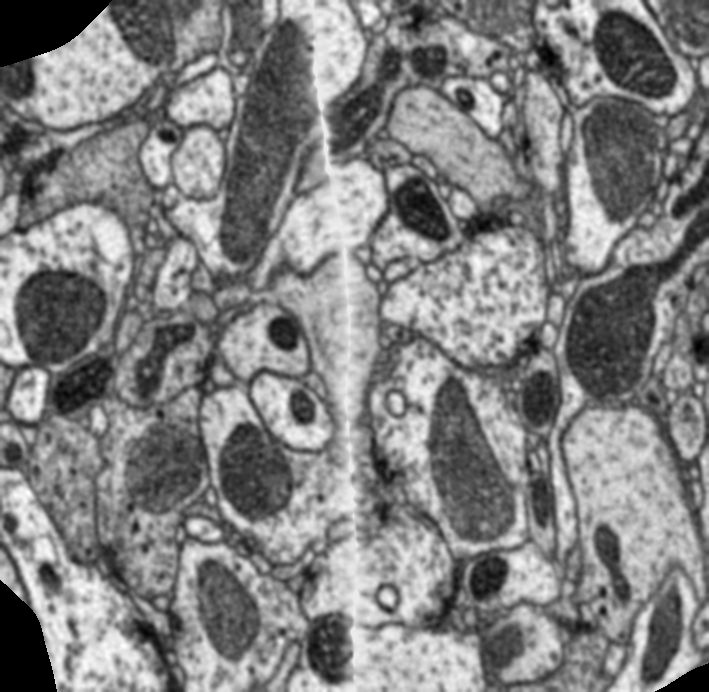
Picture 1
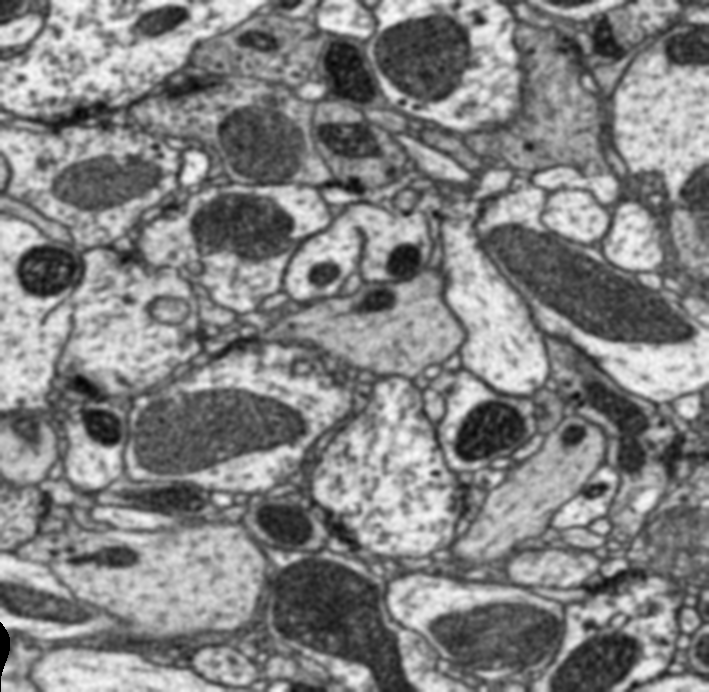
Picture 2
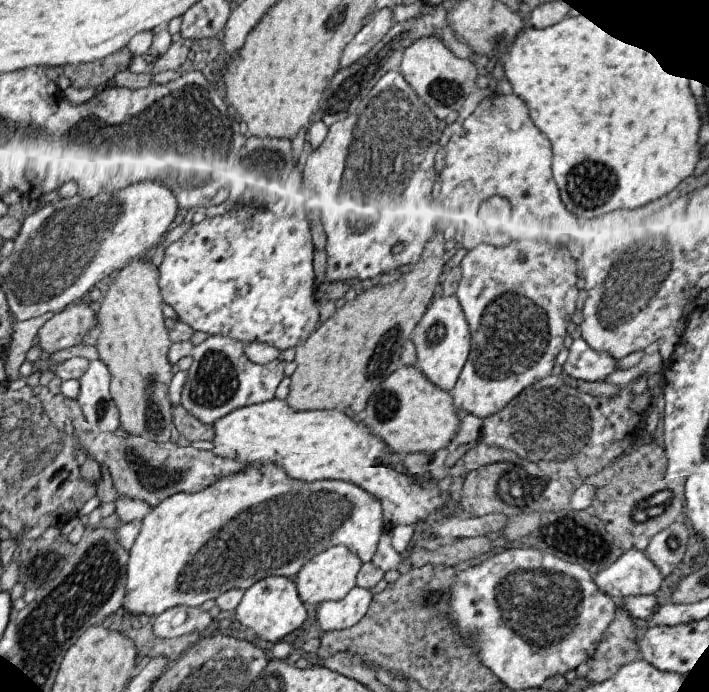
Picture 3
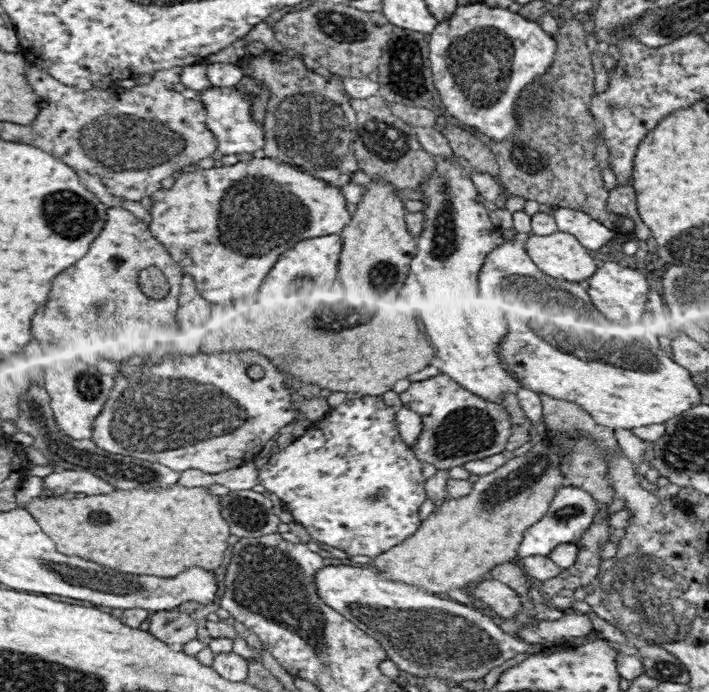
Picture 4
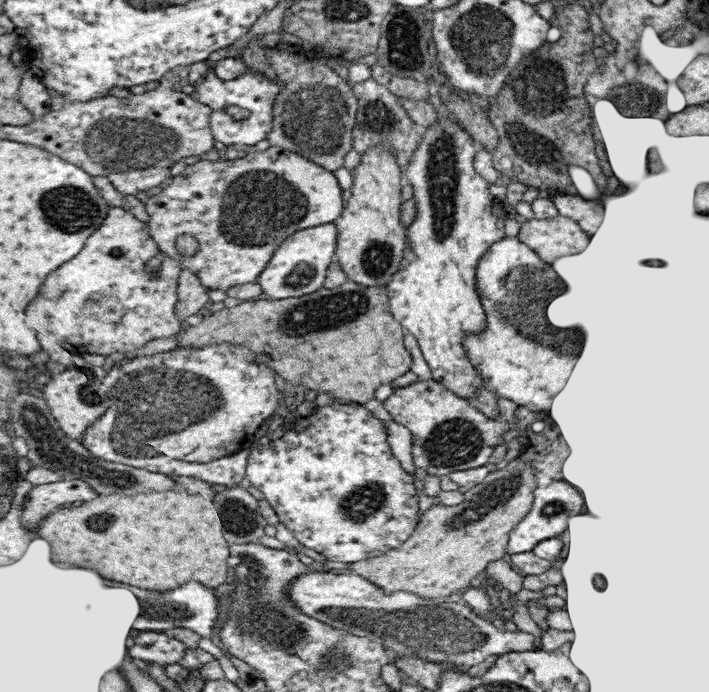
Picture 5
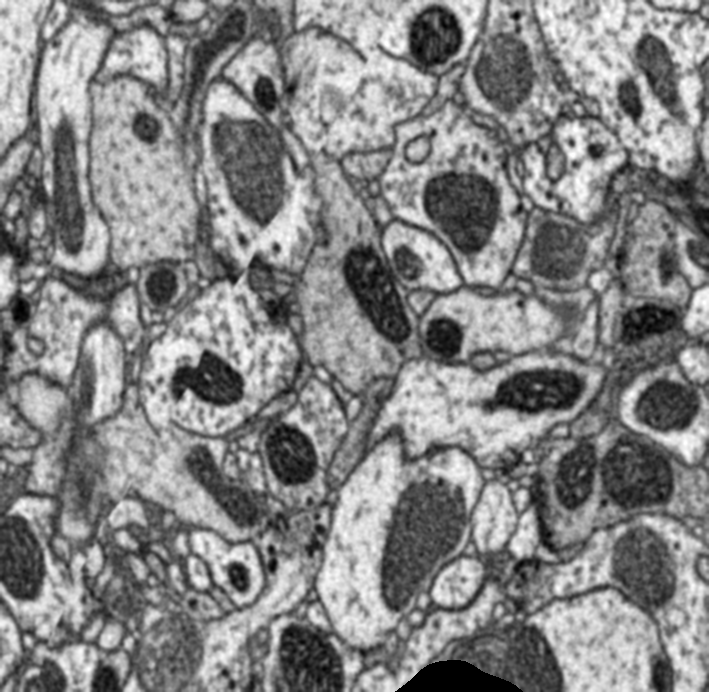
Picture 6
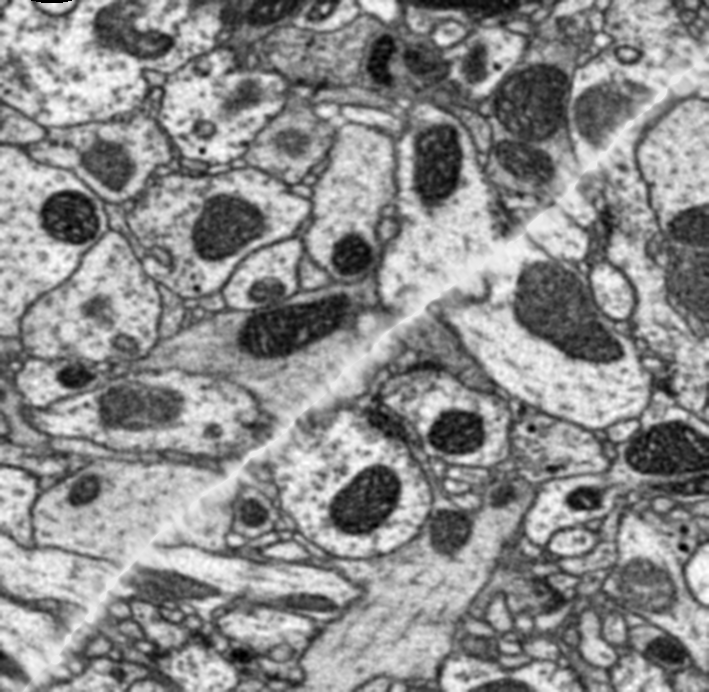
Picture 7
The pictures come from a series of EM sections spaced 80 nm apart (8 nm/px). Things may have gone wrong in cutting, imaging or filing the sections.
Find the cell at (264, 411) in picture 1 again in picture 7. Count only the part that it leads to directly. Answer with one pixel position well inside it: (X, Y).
(268, 276)

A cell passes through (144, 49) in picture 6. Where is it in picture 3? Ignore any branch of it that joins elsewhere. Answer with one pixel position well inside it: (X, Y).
(365, 38)

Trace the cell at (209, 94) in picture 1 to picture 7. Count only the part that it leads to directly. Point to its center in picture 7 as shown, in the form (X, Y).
(612, 293)

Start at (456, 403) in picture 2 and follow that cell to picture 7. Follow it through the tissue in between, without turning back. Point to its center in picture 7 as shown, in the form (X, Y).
(462, 427)

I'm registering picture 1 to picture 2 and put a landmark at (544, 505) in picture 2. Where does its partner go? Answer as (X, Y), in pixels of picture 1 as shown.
(482, 143)

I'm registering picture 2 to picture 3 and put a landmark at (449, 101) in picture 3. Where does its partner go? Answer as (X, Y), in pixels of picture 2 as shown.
(104, 412)

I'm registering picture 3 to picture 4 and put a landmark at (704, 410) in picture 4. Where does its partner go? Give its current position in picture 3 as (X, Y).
(123, 596)

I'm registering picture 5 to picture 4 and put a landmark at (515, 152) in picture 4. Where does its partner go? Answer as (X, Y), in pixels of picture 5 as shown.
(518, 136)

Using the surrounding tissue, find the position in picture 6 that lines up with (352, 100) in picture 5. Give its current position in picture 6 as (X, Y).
(581, 285)

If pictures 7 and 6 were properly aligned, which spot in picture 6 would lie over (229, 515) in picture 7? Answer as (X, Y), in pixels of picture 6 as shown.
(153, 265)

